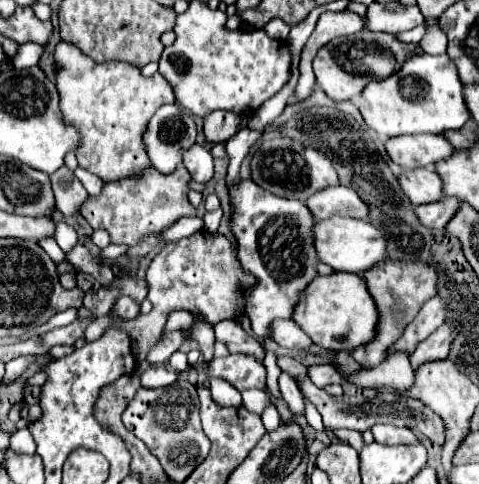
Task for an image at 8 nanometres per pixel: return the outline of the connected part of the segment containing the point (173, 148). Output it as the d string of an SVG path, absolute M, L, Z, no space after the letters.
M164 104L150 120L146 148L152 166L164 174L176 170L182 154L196 142L192 114L180 104Z

